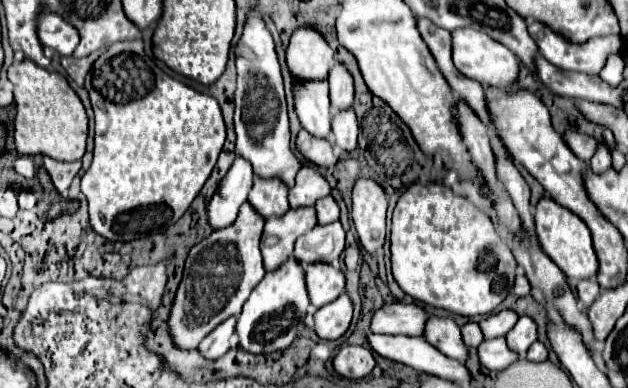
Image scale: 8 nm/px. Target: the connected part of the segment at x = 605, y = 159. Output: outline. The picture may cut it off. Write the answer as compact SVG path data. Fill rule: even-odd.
M598 142L600 144L600 148L596 148L596 152L594 152L594 156L592 156L592 160L588 162L588 166L592 168L592 172L604 172L606 168L610 168L610 164L612 164L612 160L610 160L610 152L608 152L608 148L604 148L604 144L602 142Z

